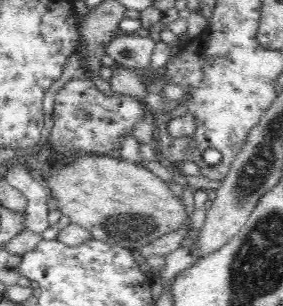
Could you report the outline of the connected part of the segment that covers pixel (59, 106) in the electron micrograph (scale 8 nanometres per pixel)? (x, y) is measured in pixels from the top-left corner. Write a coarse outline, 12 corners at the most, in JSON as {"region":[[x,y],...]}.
{"region":[[90,78],[55,95],[60,153],[117,156],[145,103]]}

